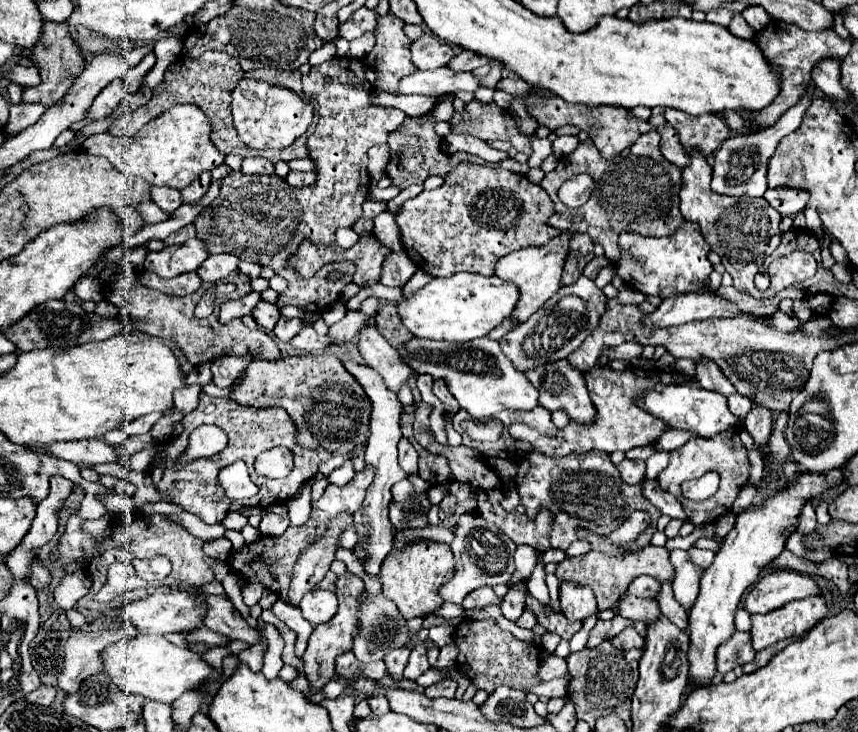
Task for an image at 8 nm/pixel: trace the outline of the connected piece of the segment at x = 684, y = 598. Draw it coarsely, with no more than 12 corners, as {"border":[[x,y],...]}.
{"border":[[683,549],[671,551],[675,599],[689,609],[701,571]]}

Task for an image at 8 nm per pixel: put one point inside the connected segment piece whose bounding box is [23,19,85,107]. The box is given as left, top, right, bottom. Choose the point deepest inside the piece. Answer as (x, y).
(57, 56)

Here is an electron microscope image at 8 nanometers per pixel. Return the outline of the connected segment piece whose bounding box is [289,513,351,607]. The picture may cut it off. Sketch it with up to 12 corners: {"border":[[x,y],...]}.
{"border":[[349,515],[329,523],[293,569],[289,605],[299,607],[305,593],[329,571]]}

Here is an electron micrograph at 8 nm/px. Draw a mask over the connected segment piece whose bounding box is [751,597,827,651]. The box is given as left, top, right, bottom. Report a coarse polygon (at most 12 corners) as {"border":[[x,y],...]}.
{"border":[[823,597],[751,615],[753,647],[797,639],[825,617]]}

